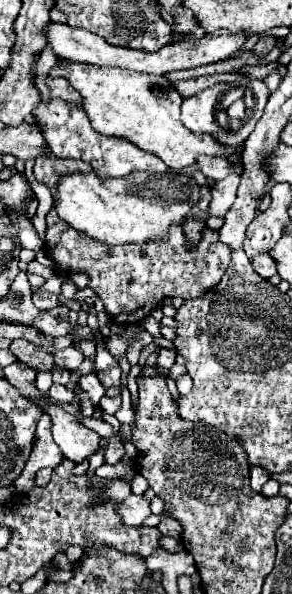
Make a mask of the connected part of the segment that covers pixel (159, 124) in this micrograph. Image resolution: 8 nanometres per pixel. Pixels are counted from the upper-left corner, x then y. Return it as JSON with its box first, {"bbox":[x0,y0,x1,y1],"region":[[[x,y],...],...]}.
{"bbox":[53,61,243,169],"region":[[[65,61],[57,69],[53,69],[53,75],[69,79],[69,83],[81,93],[83,109],[91,125],[99,133],[129,139],[143,151],[159,155],[159,159],[163,159],[163,163],[171,169],[185,169],[189,165],[195,165],[197,157],[201,155],[219,155],[227,157],[227,161],[235,165],[241,163],[243,145],[225,147],[223,143],[217,143],[217,139],[213,139],[211,135],[193,135],[189,129],[183,127],[179,119],[181,97],[175,91],[173,83],[165,77],[143,73],[131,75],[129,71],[121,71],[119,67],[97,67],[71,61]]]}

